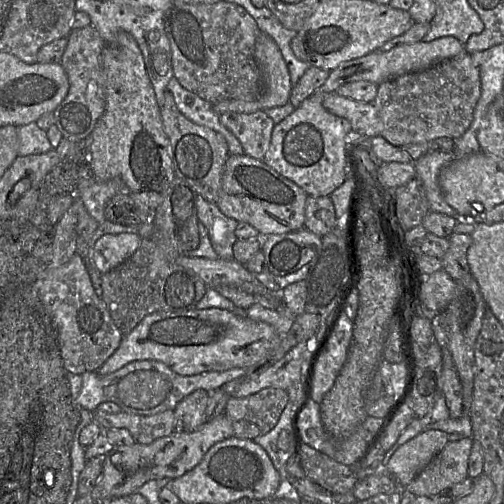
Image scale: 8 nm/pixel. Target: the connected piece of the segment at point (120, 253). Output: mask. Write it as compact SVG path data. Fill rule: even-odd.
M135 233L107 234L93 246L93 262L101 273L115 269L129 259L141 245L142 238Z

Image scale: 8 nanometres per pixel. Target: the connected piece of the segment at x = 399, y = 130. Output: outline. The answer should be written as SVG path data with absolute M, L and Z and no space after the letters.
M466 51L424 70L382 82L373 101L383 122L380 136L395 147L441 137L457 139L469 129L480 96L479 69Z

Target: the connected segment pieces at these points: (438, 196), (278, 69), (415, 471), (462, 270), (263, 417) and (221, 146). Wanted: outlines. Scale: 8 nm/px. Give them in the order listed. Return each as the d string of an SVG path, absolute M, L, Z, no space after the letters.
M429 151L413 162L416 177L423 185L430 211L446 214L455 219L464 218L445 201L439 185L442 168L461 158L463 157L458 157L454 152Z
M259 33L254 47L254 59L262 75L262 95L254 101L225 100L215 103L212 107L217 114L250 114L281 107L289 102L293 87L289 70L277 43L268 34Z
M426 430L402 444L385 465L387 472L399 488L412 480L433 460L449 442L448 434L441 430Z
M452 233L448 241L449 248L441 259L442 269L457 282L470 273L466 254L472 243L472 237L468 234Z
M265 388L244 398L229 398L224 414L231 420L234 437L254 440L270 432L289 402L287 392Z
M167 89L164 103L160 108L165 134L170 142L170 157L175 177L178 177L206 201L216 204L222 184L226 160L230 155L225 138L218 132L194 124L185 118L176 108L173 95Z

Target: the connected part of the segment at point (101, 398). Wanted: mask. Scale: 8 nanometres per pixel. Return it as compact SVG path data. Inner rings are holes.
M137 360L126 364L112 374L100 375L97 371L86 372L82 375L67 373L67 378L71 396L79 407L95 413L101 403L113 402L126 413L151 416L167 410L174 411L177 404L194 391L218 390L225 383L244 377L246 371L246 368L233 368L227 371L182 376L160 361Z

